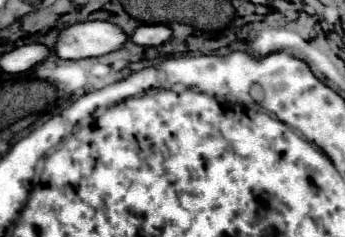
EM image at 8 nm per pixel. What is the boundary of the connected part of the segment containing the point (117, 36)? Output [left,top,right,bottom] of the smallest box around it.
[55,21,129,59]

